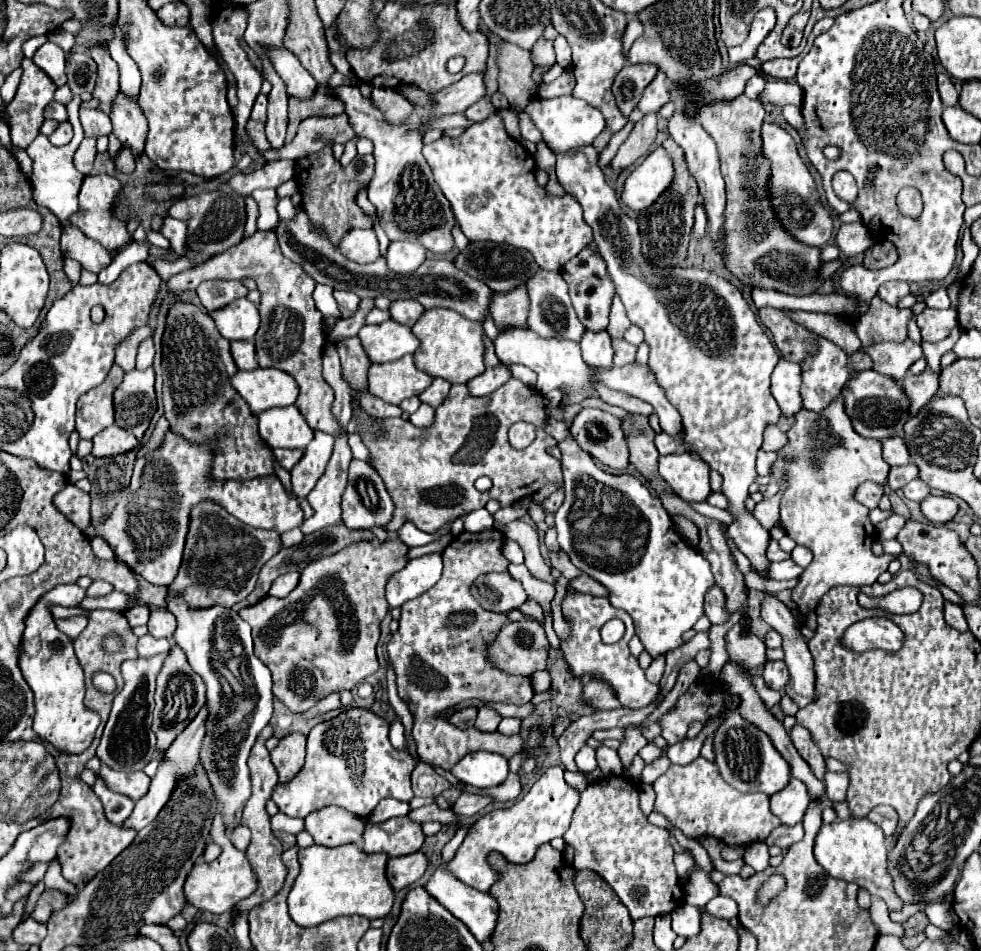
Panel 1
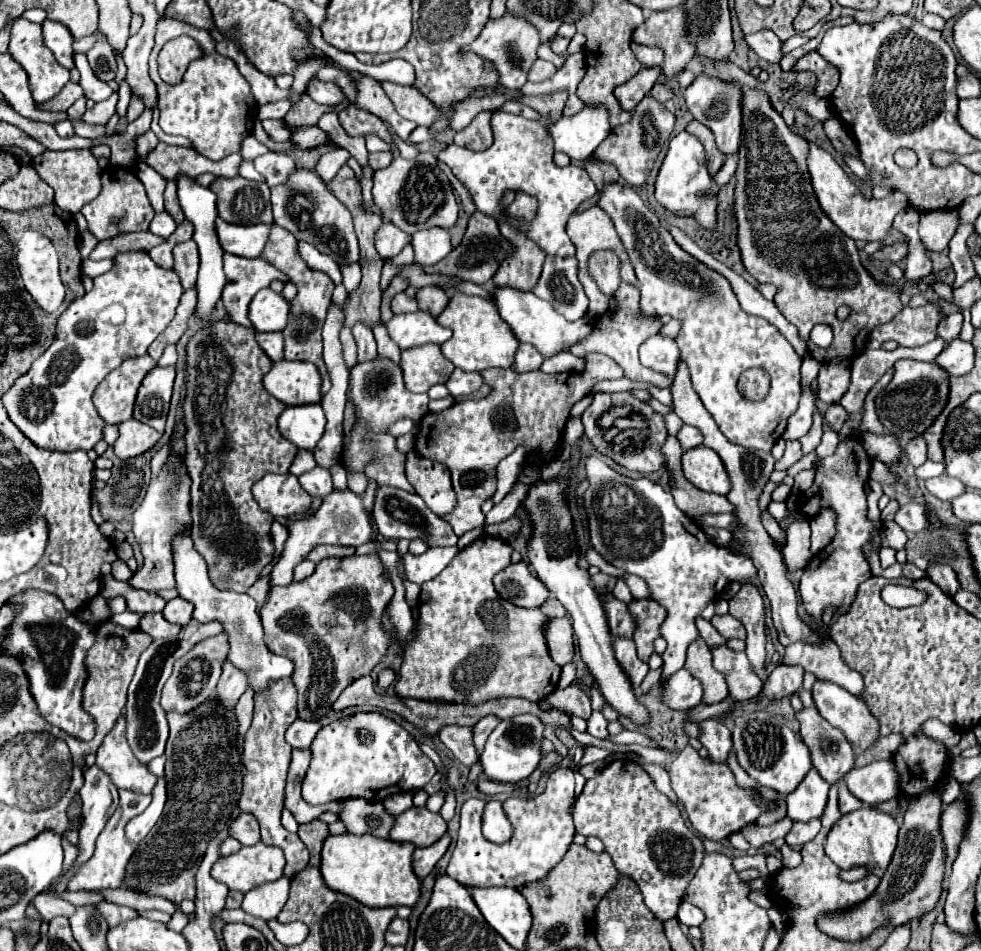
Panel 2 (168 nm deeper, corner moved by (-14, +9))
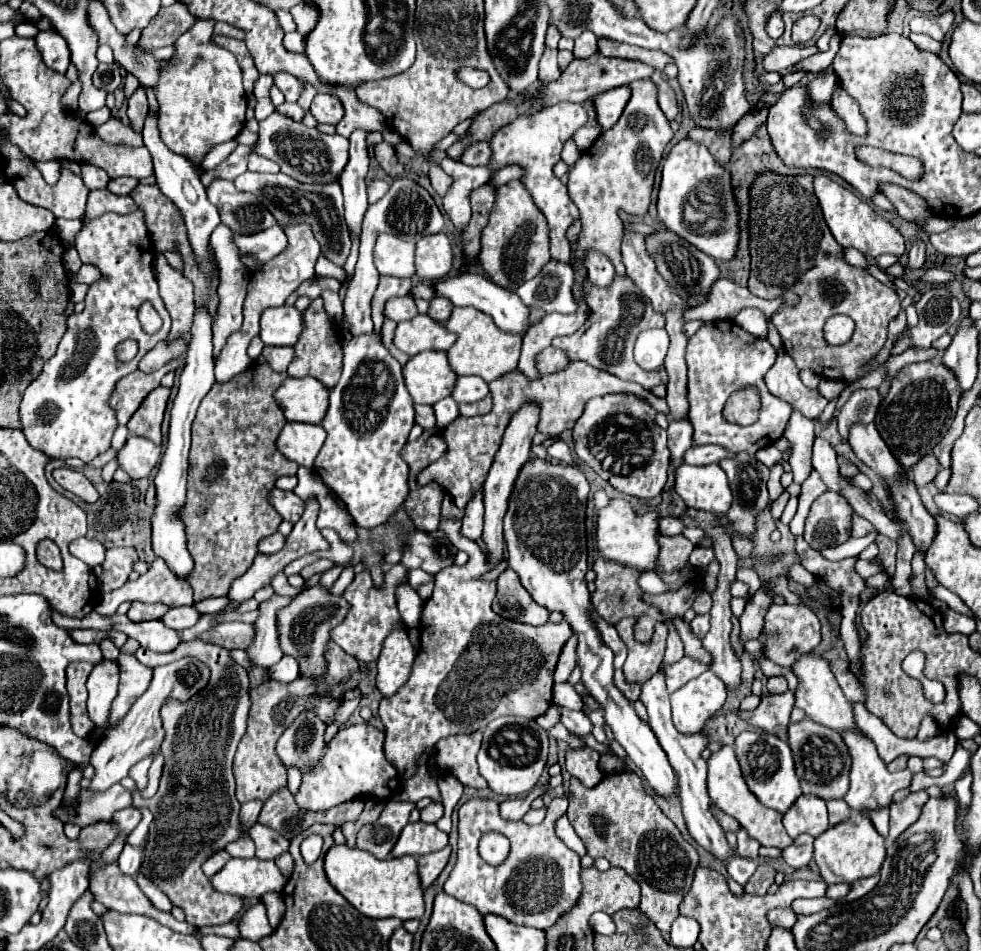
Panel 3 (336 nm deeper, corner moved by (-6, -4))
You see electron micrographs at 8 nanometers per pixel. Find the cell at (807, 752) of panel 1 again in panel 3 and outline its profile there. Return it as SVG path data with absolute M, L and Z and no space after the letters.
M802 720L798 724L788 724L788 744L794 754L796 776L802 784L804 794L814 794L822 800L844 798L848 790L848 774L850 774L850 754L840 734L828 726L822 726L812 720Z

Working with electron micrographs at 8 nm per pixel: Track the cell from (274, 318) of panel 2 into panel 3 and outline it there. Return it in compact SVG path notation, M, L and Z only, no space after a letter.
M294 306L266 308L260 316L260 338L266 346L294 346L302 332L302 312Z

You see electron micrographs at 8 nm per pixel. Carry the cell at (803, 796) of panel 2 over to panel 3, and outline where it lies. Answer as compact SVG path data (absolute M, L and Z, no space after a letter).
M802 794L790 810L784 814L784 828L786 832L796 838L798 834L810 834L820 836L824 830L828 830L828 812L826 802L822 798L814 798L810 794Z

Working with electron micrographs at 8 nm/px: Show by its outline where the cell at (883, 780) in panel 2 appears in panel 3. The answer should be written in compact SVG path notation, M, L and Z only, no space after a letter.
M888 806L876 808L876 810L864 810L862 814L866 814L866 816L872 820L874 828L876 828L884 838L888 836Z

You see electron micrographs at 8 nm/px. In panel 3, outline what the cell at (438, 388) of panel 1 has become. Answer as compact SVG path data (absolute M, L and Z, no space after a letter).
M460 376L454 384L452 398L456 402L478 402L488 394L488 384L476 376Z

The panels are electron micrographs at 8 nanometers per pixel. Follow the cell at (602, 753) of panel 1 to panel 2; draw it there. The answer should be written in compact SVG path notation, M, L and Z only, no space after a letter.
M592 711L592 717L586 719L586 731L592 735L592 737L598 737L598 739L606 739L608 737L608 731L606 731L606 725L608 721L604 719L604 715L600 711Z

